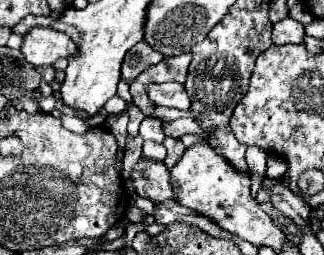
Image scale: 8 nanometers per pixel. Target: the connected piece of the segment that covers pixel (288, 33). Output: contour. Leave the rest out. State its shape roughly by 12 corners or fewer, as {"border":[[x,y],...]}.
{"border":[[293,17],[277,21],[271,31],[273,45],[301,43],[305,27]]}

